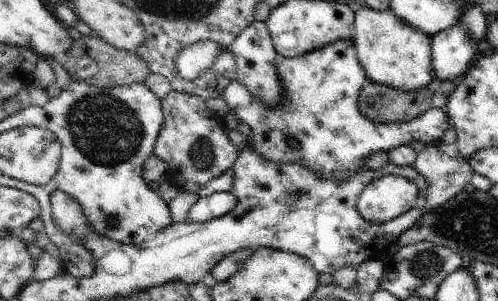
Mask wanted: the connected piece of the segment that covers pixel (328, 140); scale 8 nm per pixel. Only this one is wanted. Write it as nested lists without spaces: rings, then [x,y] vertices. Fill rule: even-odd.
[[[351,37],[331,42],[304,56],[279,56],[277,62],[277,74],[285,90],[283,104],[267,108],[249,94],[245,84],[235,79],[220,94],[230,112],[253,130],[249,146],[269,162],[303,164],[317,176],[341,178],[347,182],[353,172],[365,166],[370,154],[388,153],[413,142],[440,144],[450,126],[449,116],[441,108],[429,108],[422,116],[408,122],[375,123],[365,118],[359,111],[358,100],[361,88],[367,86],[369,80]],[[291,140],[295,140],[297,146],[291,146]]]

